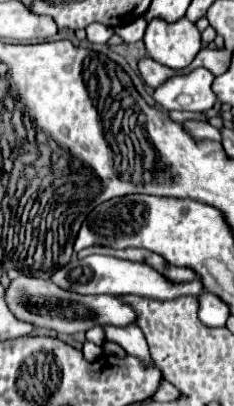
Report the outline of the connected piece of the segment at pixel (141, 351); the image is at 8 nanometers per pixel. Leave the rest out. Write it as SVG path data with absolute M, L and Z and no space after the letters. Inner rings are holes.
M105 325L105 337L107 341L115 341L119 343L129 355L145 361L145 363L151 363L149 359L149 349L147 349L147 341L141 333L141 329L137 325L127 325L127 327L115 327L115 325Z

